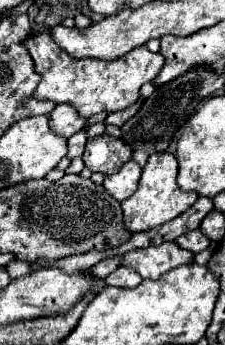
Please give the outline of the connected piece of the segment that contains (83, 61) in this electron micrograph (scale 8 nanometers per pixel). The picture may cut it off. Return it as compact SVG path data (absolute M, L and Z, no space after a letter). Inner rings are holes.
M45 28L27 40L23 46L29 50L29 56L35 62L35 72L41 74L41 82L35 88L37 98L51 98L57 104L69 102L73 104L83 118L91 118L103 110L117 112L135 104L139 98L139 88L145 82L151 82L161 66L163 56L149 52L145 46L131 50L123 58L117 60L95 60L95 58L73 58L65 50L61 50L51 38L51 28Z

